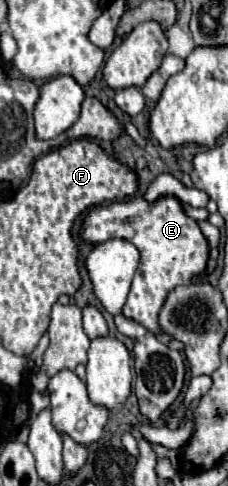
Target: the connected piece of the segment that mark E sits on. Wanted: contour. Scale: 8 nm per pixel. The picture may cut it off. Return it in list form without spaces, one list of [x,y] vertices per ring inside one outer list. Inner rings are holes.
[[[174,195],[160,197],[154,203],[148,203],[144,197],[134,197],[128,201],[94,207],[84,215],[78,235],[88,245],[108,239],[126,239],[138,247],[140,265],[134,273],[128,301],[122,313],[124,317],[140,323],[154,335],[164,333],[158,323],[158,315],[168,293],[178,285],[190,285],[194,277],[202,275],[206,271],[210,255],[208,241],[202,235],[198,223],[184,213],[182,203]]]

